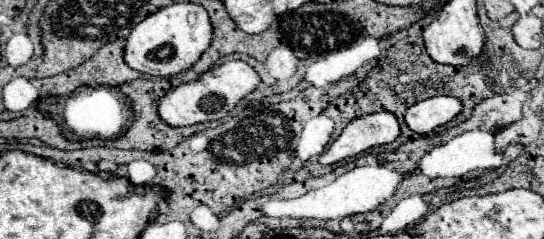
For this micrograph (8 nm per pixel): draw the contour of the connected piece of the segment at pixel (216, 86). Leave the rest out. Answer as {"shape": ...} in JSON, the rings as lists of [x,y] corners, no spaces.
{"shape":[[[241,60],[223,62],[223,64],[207,70],[197,80],[191,80],[191,82],[185,82],[185,84],[171,88],[159,100],[157,110],[159,110],[161,120],[169,126],[175,126],[175,128],[191,126],[191,124],[199,124],[199,122],[209,122],[209,120],[221,120],[237,106],[237,102],[243,96],[253,92],[259,84],[261,84],[261,78],[257,76],[257,72],[249,64],[245,64]]]}

